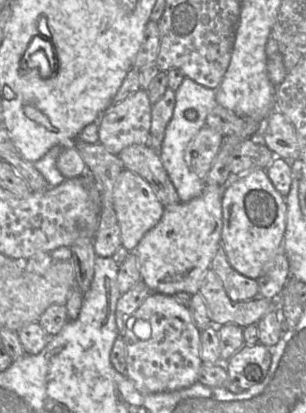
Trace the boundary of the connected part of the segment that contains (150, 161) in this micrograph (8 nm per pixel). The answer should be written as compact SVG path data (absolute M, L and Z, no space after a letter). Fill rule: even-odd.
M134 144L124 148L117 156L123 162L124 169L128 169L142 176L151 185L164 207L181 202L178 193L162 164L158 151L150 148L146 144Z

